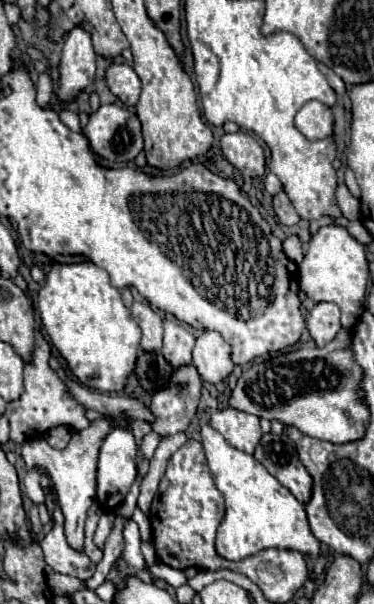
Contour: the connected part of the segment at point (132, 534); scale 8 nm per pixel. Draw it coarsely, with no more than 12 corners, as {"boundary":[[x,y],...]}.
{"boundary":[[124,523],[122,559],[134,569],[144,567],[138,525]]}

